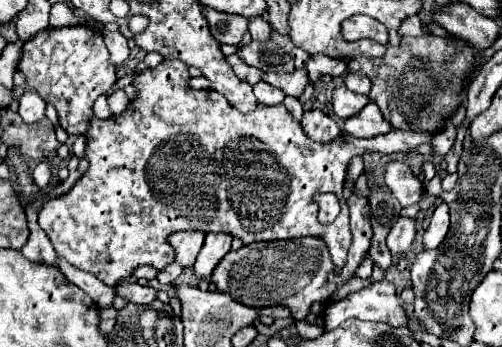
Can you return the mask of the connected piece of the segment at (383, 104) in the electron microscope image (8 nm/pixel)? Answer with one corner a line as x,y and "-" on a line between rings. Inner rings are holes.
368,16
348,18
342,24
344,40
360,40
372,38
386,46
386,56
378,60
370,58
352,58
348,68
352,72
362,72
372,80
370,100
376,102
384,114
384,118
392,124
392,128
400,130
428,130
438,132
446,118
458,108
460,92
464,88
464,80
468,80
472,66
476,62
474,50
464,46
460,40
422,40
406,36
400,46
391,46
388,43
388,30
-
448,68
450,68
450,88
448,88

